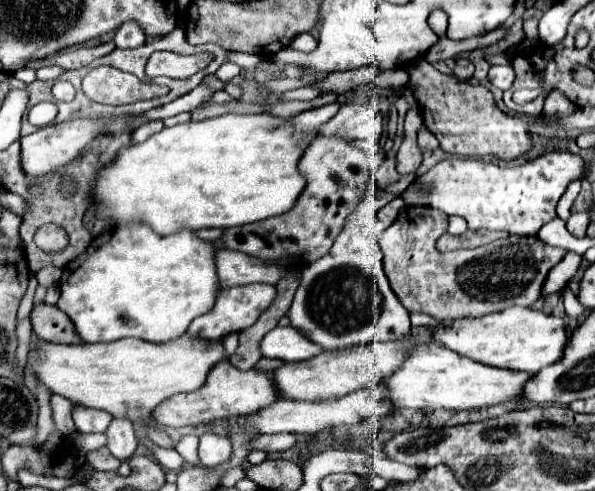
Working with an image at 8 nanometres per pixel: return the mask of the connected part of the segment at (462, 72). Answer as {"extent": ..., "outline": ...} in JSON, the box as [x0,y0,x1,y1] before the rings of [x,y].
{"extent":[454,59,474,81],"outline":[[[456,59],[456,69],[454,69],[454,77],[460,81],[468,81],[474,73],[474,65],[468,59]]]}

